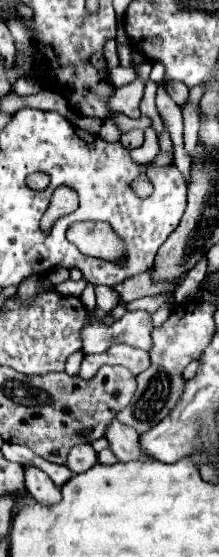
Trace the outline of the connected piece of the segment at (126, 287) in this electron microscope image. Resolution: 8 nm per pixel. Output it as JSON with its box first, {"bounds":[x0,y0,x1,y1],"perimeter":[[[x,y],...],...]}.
{"bounds":[113,270,167,302],"perimeter":[[[149,270],[149,272],[127,278],[125,282],[117,284],[113,290],[119,294],[119,300],[131,302],[131,300],[143,298],[143,296],[151,296],[151,294],[157,294],[161,290],[167,290],[167,284],[155,284],[151,280],[151,270]]]}

